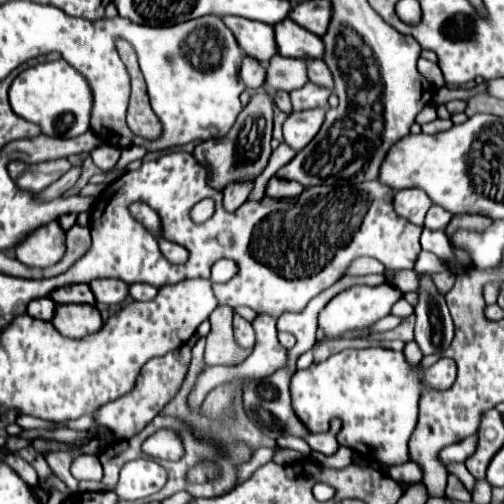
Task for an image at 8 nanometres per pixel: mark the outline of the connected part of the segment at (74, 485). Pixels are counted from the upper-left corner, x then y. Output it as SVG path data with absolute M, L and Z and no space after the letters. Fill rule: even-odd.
M54 452L54 454L48 454L48 458L46 458L48 466L50 466L52 472L68 486L70 494L76 494L76 492L78 492L78 480L72 478L72 474L70 474L70 462L72 462L72 458L76 458L78 454L80 454L80 452L76 452L76 454L72 454L72 452Z

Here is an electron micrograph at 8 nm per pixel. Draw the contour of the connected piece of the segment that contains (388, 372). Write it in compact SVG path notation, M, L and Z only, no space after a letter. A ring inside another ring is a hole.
M386 348L344 350L306 370L296 370L290 382L292 406L310 432L328 432L334 418L342 420L338 442L356 450L364 460L370 456L382 464L404 464L408 440L418 420L418 398L424 386L448 390L456 380L456 364L440 358L432 368L410 368L402 352Z

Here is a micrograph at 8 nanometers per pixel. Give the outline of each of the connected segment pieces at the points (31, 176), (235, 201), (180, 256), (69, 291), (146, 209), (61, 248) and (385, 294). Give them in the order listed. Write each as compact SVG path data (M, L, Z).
M66 158L62 160L50 160L50 162L40 162L40 164L24 164L24 162L10 162L8 172L14 178L14 182L22 190L30 192L40 192L52 182L56 182L66 170L70 170L70 162Z
M232 182L230 186L226 186L224 190L224 208L228 212L234 212L238 206L244 204L244 200L248 198L246 192L252 190L252 182Z
M160 240L160 250L162 250L162 254L168 254L170 262L186 262L188 260L188 250L182 248L180 244L172 244L168 240Z
M74 284L74 286L62 286L58 290L52 290L50 300L56 304L96 304L88 284Z
M136 202L136 204L132 204L130 206L130 212L132 212L132 216L136 218L136 220L140 220L148 230L158 230L158 222L160 222L160 218L158 218L158 214L150 208L150 206L146 206L146 204L142 204L142 202Z
M50 222L50 226L42 226L42 230L34 230L22 246L16 246L16 258L32 268L46 268L62 260L66 252L64 230L58 222Z
M356 284L356 286L350 286L350 290L342 290L340 294L336 294L324 306L324 310L320 312L318 324L330 338L336 338L348 330L362 330L362 328L368 328L370 324L374 324L376 320L388 316L394 302L398 302L400 298L402 298L402 292L390 284L380 284L380 286Z

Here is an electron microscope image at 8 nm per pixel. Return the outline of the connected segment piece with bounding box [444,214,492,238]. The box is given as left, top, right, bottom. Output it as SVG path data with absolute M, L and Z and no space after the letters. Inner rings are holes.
M456 214L444 232L450 238L450 234L454 234L454 230L484 230L486 226L490 226L490 222L492 222L492 218L486 218L480 214Z

